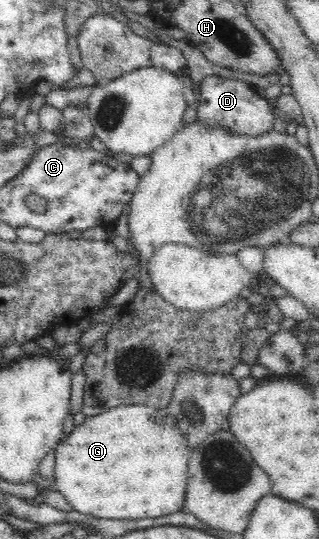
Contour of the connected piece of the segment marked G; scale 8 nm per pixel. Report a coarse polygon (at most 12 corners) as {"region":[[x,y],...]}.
{"region":[[118,405],[58,441],[73,510],[184,505],[192,449],[166,409]]}

